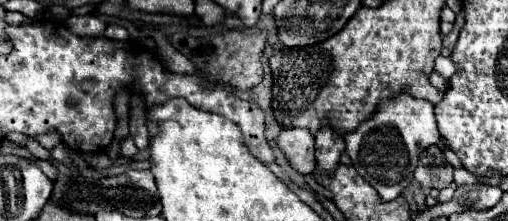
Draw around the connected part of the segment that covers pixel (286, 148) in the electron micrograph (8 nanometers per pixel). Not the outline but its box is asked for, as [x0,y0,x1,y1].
[277,128,315,174]

